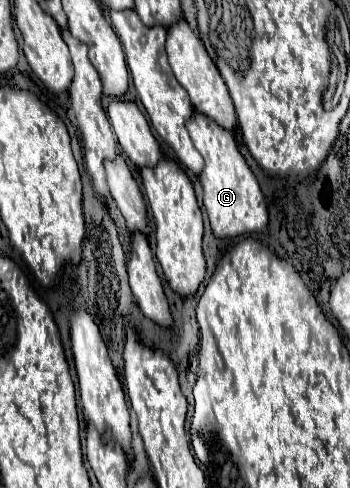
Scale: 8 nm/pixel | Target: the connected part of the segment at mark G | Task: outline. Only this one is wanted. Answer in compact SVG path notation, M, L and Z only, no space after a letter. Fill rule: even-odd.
M193 114L187 122L193 146L201 152L205 168L199 176L203 186L203 206L209 216L209 224L215 238L233 238L245 232L267 232L267 208L263 204L261 188L247 166L245 158L237 150L237 142L231 132L221 130L211 118Z

